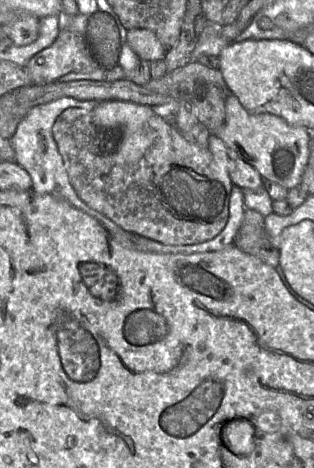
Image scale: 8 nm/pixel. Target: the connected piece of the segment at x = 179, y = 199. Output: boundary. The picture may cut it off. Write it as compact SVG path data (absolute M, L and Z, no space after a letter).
M65 109L55 120L52 134L70 184L78 197L120 228L173 246L198 244L215 238L229 219L230 194L234 184L227 168L215 159L208 147L188 141L174 124L163 118L154 114L148 121L148 128L152 144L135 164L115 161L115 153L105 154L102 151L101 131L93 122L92 111Z

